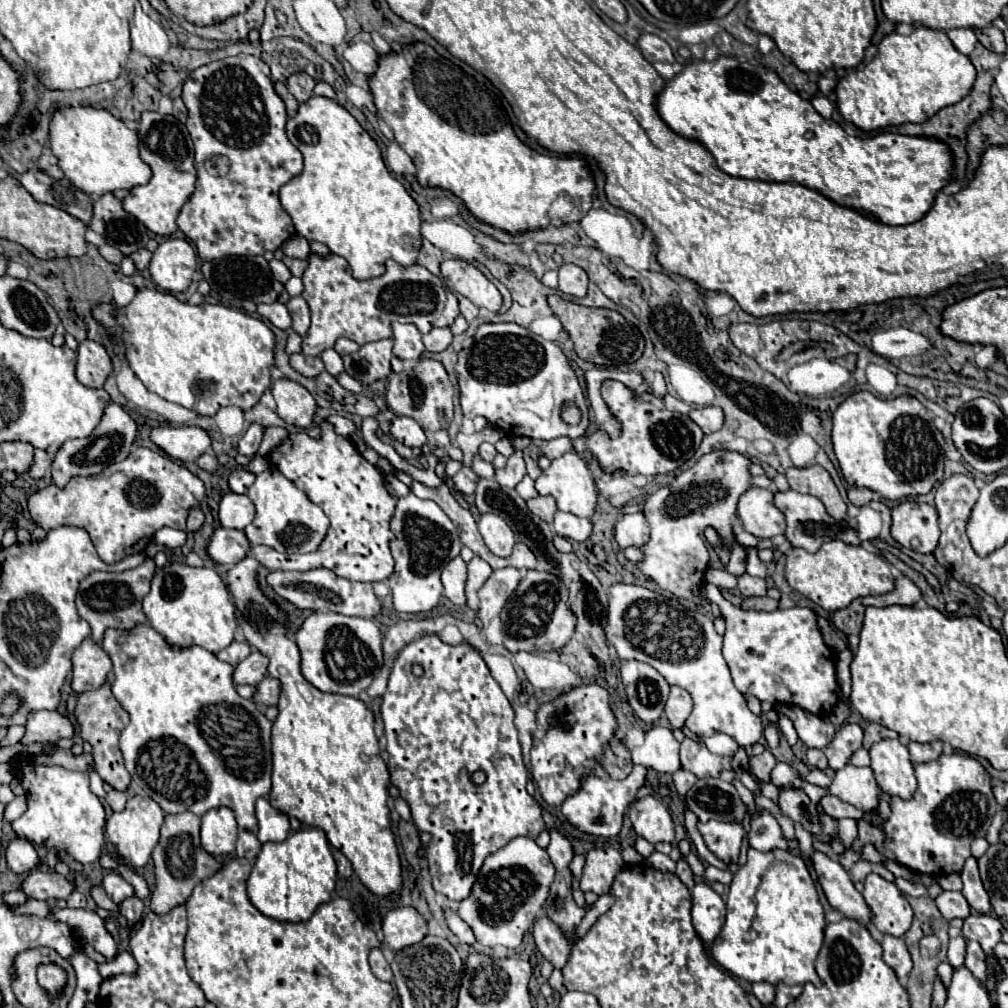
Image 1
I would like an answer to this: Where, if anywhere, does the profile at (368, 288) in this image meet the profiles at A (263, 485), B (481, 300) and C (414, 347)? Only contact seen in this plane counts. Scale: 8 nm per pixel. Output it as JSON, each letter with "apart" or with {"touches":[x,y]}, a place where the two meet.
{"A":"apart","B":{"touches":[446,286]},"C":{"touches":[405,323]}}

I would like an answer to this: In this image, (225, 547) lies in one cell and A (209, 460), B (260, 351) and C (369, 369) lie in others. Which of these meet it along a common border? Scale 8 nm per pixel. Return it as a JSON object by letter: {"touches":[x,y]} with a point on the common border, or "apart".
{"A":"apart","B":"apart","C":"apart"}

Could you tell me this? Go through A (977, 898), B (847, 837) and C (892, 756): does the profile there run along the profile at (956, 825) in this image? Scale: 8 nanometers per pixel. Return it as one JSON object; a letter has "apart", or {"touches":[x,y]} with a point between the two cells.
{"A":{"touches":[964,862]},"B":{"touches":[856,836]},"C":{"touches":[915,789]}}

